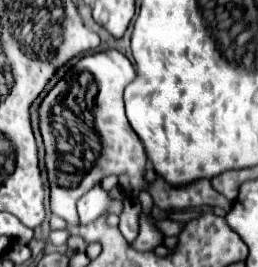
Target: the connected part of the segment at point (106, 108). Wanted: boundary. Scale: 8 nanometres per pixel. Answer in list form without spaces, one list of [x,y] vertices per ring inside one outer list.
[[[106,50],[84,56],[42,100],[40,132],[46,144],[52,214],[64,218],[68,224],[76,224],[76,202],[106,176],[118,176],[124,188],[130,186],[132,196],[146,190],[152,196],[154,206],[166,212],[196,206],[222,206],[228,212],[232,202],[218,194],[206,178],[182,186],[172,186],[164,178],[156,178],[154,182],[146,180],[146,152],[130,122],[126,122],[122,100],[122,92],[132,80],[134,66],[130,60],[118,50]]]

